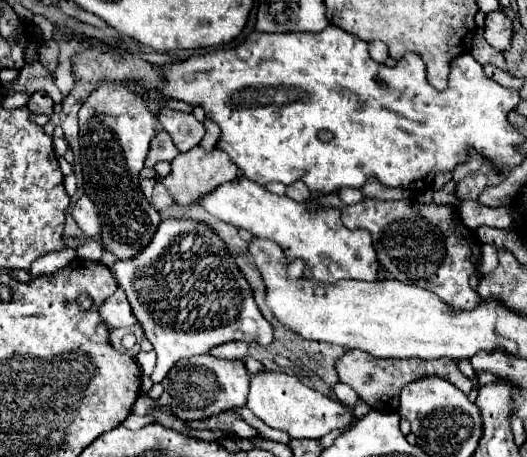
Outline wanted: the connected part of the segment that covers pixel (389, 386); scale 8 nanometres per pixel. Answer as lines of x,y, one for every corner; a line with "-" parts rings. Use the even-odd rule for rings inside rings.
347,350
335,362
335,370
339,374
339,382
349,384
363,402
367,402
371,408
381,410
381,412
395,412
397,402
399,402
401,386
405,386
407,382
411,382
415,378
427,376
427,374
437,374
437,376
449,380
453,386
457,386
465,394
469,394
469,390
473,388
473,378
467,378
465,374
461,374
459,368
449,358
439,358
439,360
421,360
421,358
397,360
397,358
387,358
387,360
379,360
379,358
373,358
371,354
361,352
361,350

